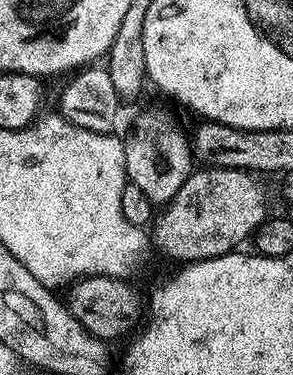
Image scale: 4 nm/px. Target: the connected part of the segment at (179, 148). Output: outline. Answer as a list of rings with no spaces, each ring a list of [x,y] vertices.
[[[152,108],[132,124],[132,137],[124,140],[126,170],[130,183],[138,186],[154,206],[163,206],[178,194],[182,182],[194,171],[194,148],[190,136],[168,112]]]

